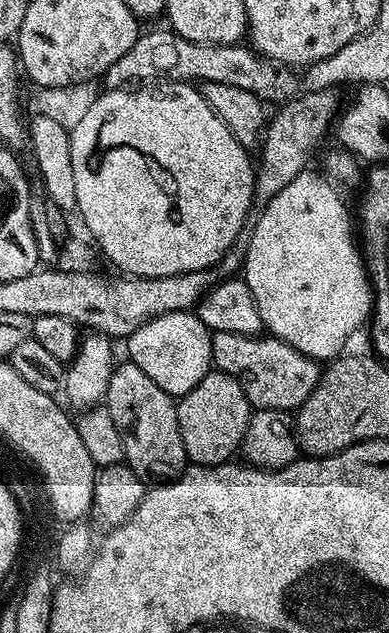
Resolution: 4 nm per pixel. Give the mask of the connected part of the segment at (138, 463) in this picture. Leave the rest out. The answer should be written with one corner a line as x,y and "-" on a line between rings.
129,359
123,360
123,365
113,366
104,404
108,415
112,415
112,423
116,423
116,431
120,431
125,462
144,482
174,481
188,467
175,398
160,391
160,387

